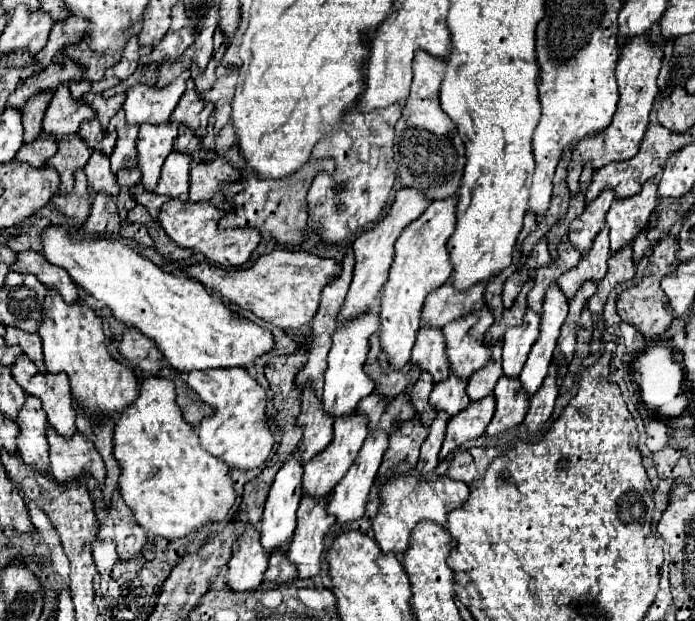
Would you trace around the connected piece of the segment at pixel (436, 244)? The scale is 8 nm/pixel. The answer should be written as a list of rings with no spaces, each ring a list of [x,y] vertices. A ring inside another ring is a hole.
[[[447,199],[447,203],[429,203],[425,213],[411,221],[395,243],[395,259],[389,269],[389,281],[385,283],[381,295],[381,351],[389,357],[393,371],[403,369],[411,359],[411,349],[415,345],[419,317],[423,301],[429,293],[445,285],[451,277],[451,261],[447,251],[447,239],[455,229],[455,203],[457,199]]]

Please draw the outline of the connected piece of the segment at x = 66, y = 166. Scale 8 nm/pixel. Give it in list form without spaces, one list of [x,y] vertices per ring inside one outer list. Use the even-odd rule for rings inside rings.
[[[73,135],[71,139],[61,139],[59,141],[57,153],[47,161],[47,165],[57,169],[57,173],[61,175],[59,193],[69,193],[73,189],[75,171],[83,169],[87,165],[91,153],[93,151],[83,141],[79,141],[77,135]]]

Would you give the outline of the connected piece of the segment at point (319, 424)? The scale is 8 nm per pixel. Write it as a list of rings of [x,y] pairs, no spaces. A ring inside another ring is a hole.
[[[309,387],[301,393],[301,413],[297,417],[297,425],[303,429],[303,439],[297,449],[301,451],[301,463],[305,465],[331,443],[333,431],[333,419],[327,419],[327,415],[319,411],[319,399]]]

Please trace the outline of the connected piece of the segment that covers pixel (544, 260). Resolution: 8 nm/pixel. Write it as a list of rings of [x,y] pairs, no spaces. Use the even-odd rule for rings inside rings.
[[[545,237],[539,239],[539,243],[533,247],[533,261],[535,261],[533,265],[539,265],[539,267],[551,263],[551,257],[549,257],[549,251],[547,251],[547,241],[545,241]]]

